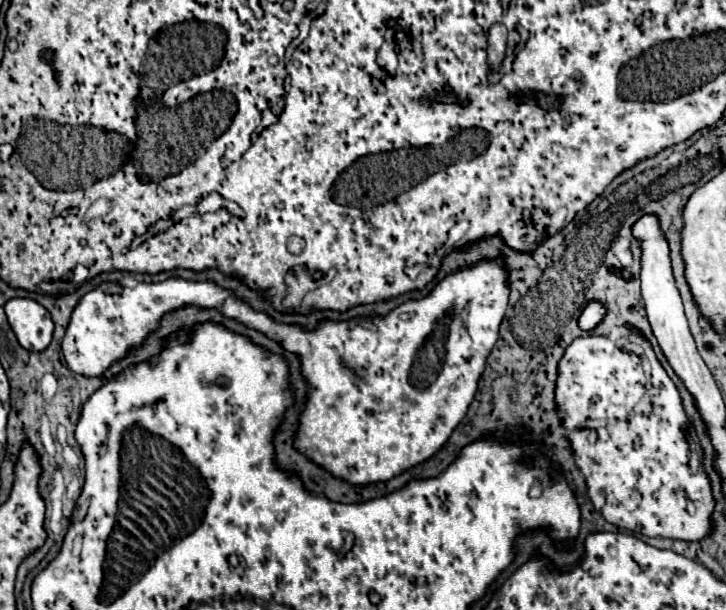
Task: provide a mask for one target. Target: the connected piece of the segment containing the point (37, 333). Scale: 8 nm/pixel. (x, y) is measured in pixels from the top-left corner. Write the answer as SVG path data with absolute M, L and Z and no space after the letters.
M12 298L4 308L22 348L28 352L42 352L48 348L54 332L54 322L44 306L30 298Z

